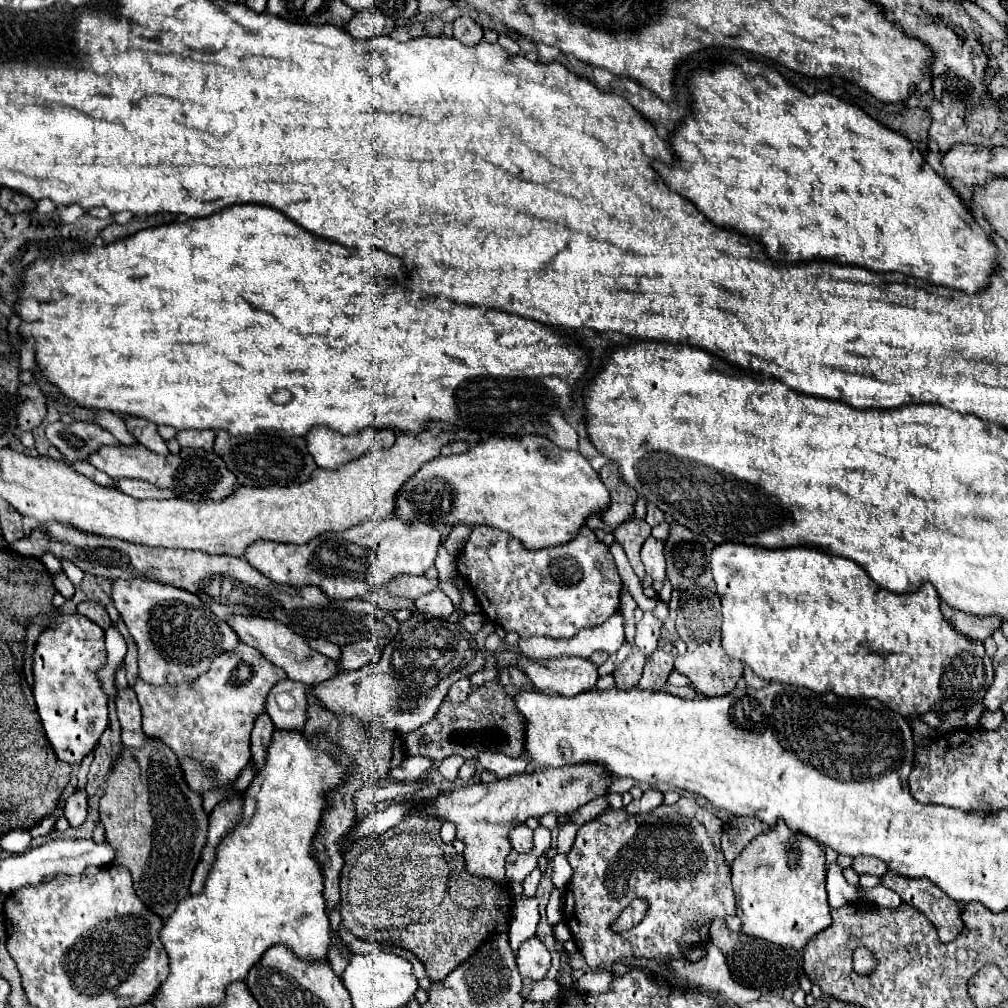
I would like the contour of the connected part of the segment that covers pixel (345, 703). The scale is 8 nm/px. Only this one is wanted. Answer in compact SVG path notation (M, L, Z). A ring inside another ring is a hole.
M413 616L399 626L395 640L391 640L391 644L385 646L385 652L377 662L371 662L351 672L341 672L333 680L327 680L311 688L311 694L317 696L317 700L331 712L349 712L357 716L365 728L379 726L405 736L419 728L419 724L425 724L427 720L431 720L431 716L435 716L437 708L447 696L447 688L453 682L485 668L485 652L477 648L473 638L467 636L471 634L463 634L463 628L459 628L459 624L453 620Z

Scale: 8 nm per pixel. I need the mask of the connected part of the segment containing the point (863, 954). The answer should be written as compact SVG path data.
M855 948L853 952L853 970L859 972L861 976L867 976L875 972L877 960L873 958L873 952L869 948Z

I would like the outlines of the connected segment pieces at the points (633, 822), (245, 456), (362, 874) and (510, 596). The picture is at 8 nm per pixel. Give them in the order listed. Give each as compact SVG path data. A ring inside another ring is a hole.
M679 798L675 804L661 804L645 814L629 814L627 810L607 810L599 818L583 824L577 830L573 848L567 860L573 868L571 882L565 890L563 922L569 926L579 952L595 970L611 966L623 958L655 958L677 960L685 948L705 946L709 942L709 926L715 918L735 916L737 900L731 888L731 868L725 862L719 836L723 822L699 806L693 798ZM643 898L649 908L645 918L627 932L615 934L609 924L625 910L631 900Z
M225 430L217 432L215 454L219 454L227 468L235 474L237 484L241 486L289 486L307 482L311 472L317 468L313 456L307 452L303 438L295 436L277 436L277 434L249 434L249 436L231 436Z
M421 814L403 818L395 828L379 836L367 836L345 850L345 863L340 876L340 915L343 926L365 940L379 940L413 952L427 968L433 982L443 980L459 964L463 964L479 946L495 932L507 932L513 908L513 892L509 886L495 884L491 878L473 876L465 868L465 858L453 844L445 844L439 836L439 820Z
M483 524L473 526L463 552L457 556L457 570L469 582L487 618L505 632L517 632L523 640L531 636L573 638L583 628L595 628L617 612L619 594L623 590L623 582L609 548L599 542L589 528L583 528L583 532L579 532L579 536L567 544L529 550L499 528Z

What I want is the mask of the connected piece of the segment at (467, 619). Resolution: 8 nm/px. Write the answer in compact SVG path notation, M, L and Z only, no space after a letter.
M461 614L459 616L459 624L471 632L471 634L477 634L481 630L481 616L479 614Z

